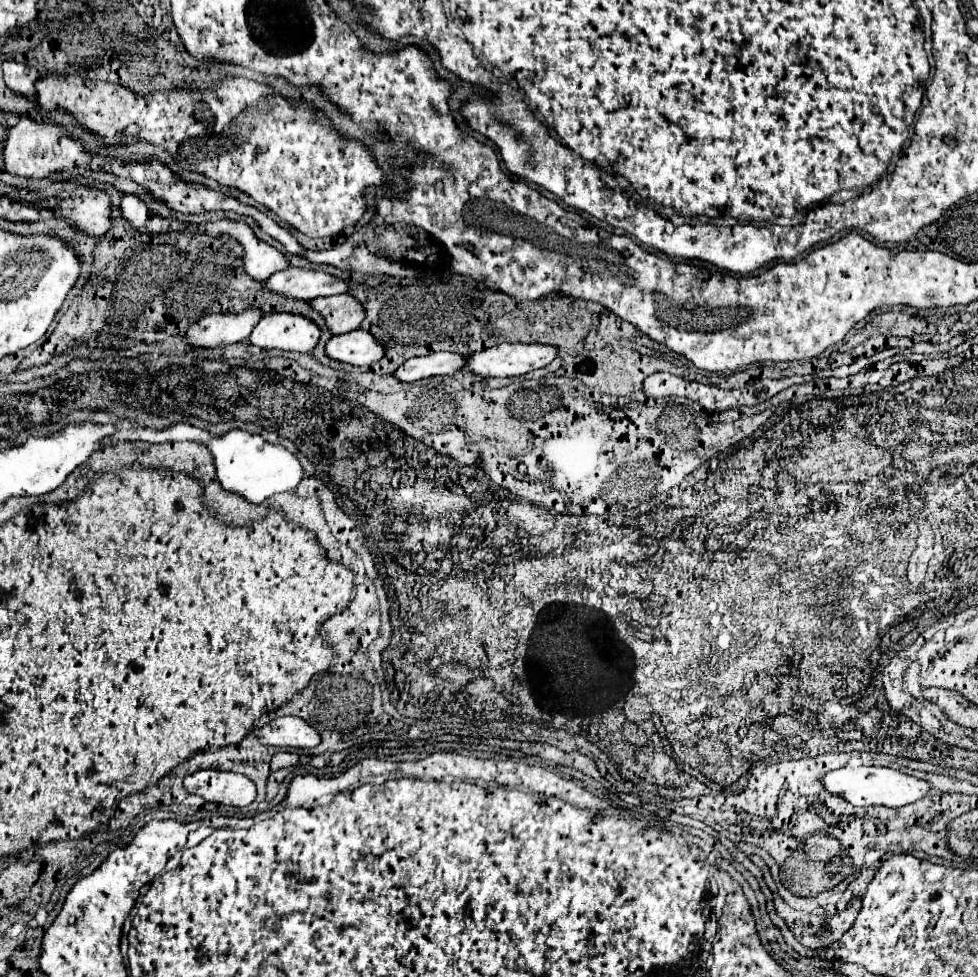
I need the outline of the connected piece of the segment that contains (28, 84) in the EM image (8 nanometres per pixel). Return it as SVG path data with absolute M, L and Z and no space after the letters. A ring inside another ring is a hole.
M5 61L3 63L3 73L5 73L5 83L13 91L33 99L35 97L35 81L39 77L39 71L31 65L15 63L15 61Z

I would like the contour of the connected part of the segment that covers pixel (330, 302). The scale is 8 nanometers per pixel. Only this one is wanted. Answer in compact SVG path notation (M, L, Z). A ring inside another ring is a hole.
M347 293L319 297L319 299L313 299L311 303L325 317L327 327L333 331L333 335L355 331L361 327L365 319L363 305Z

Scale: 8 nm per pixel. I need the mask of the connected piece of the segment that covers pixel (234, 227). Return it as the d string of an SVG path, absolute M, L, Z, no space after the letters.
M221 219L209 225L209 233L213 237L217 235L235 237L245 249L245 271L257 281L265 281L275 271L289 267L287 257L281 251L275 251L275 247L261 241L245 221Z

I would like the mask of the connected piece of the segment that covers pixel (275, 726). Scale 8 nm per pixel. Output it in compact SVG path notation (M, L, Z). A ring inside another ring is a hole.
M279 717L259 729L259 741L275 747L313 749L321 743L321 735L301 717Z

